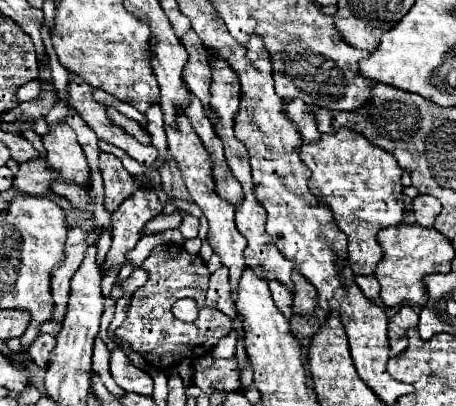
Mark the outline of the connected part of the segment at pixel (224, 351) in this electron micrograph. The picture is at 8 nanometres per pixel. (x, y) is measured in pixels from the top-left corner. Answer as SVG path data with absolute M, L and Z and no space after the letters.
M235 331L229 332L227 337L223 337L223 339L211 349L211 355L213 355L213 357L233 357L236 341L237 335L235 335Z

